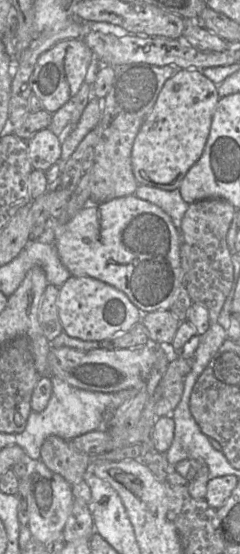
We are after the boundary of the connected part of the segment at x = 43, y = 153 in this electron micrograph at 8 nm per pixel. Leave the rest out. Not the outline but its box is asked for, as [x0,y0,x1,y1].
[26,128,62,171]

